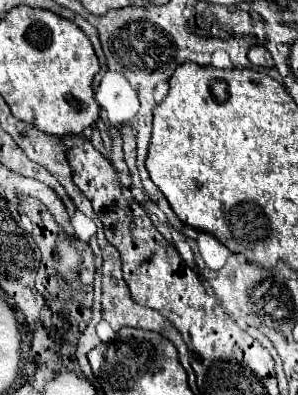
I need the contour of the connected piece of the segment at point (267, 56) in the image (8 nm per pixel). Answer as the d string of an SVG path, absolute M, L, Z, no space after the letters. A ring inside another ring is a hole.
M253 45L253 47L249 49L249 61L251 61L253 65L259 65L259 67L267 67L267 69L273 67L271 53L267 53L267 49L263 49L261 45Z

